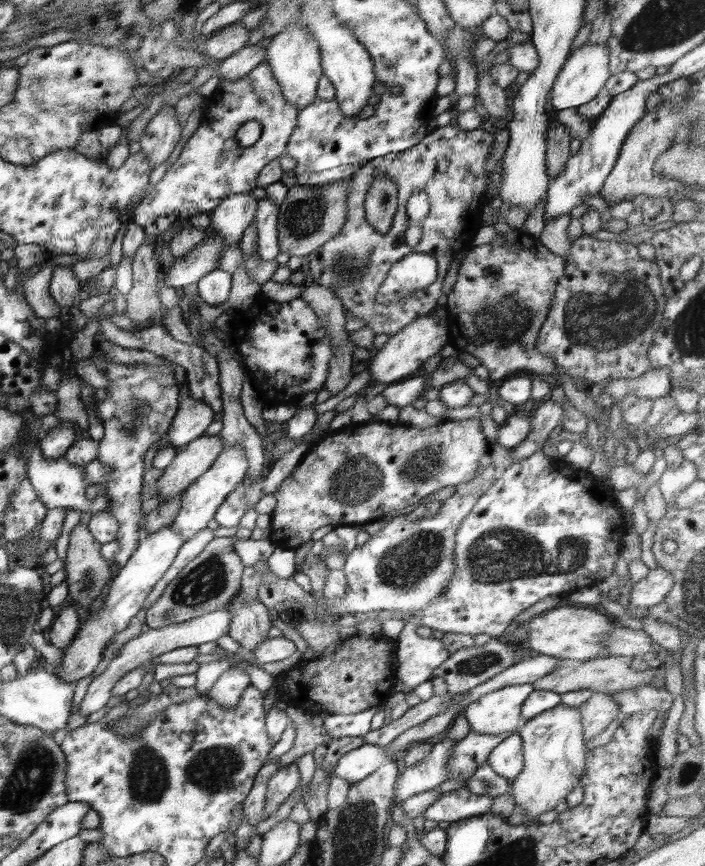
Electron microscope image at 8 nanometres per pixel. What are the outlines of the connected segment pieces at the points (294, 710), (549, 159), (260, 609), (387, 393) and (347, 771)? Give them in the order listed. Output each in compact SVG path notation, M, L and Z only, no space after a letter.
M288 704L285 711L293 721L296 739L290 751L276 759L276 762L280 764L280 768L288 766L288 764L294 764L296 760L308 754L308 752L314 752L316 748L324 745L328 738L332 738L324 725L312 725L310 721L311 714L303 708Z
M549 123L547 128L546 166L550 178L558 176L564 170L566 161L571 157L570 134L566 127L560 123Z
M240 588L231 596L225 609L232 613L227 635L240 644L241 650L252 651L269 638L271 613L258 598L249 598Z
M410 376L403 381L393 382L383 387L373 387L378 393L384 396L388 405L397 408L404 408L412 405L414 401L422 397L426 390L427 380L422 376Z
M363 742L363 746L344 754L336 764L333 776L356 784L374 773L388 761L384 747Z

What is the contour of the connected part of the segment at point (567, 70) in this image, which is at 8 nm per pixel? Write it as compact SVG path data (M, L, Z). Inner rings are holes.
M586 42L574 49L562 65L554 85L550 89L550 104L555 110L571 108L575 111L582 104L594 100L612 75L609 69L608 45L606 43L587 44Z

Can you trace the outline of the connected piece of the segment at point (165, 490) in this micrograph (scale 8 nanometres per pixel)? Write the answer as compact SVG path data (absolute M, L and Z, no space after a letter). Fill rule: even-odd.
M220 435L200 436L190 444L180 448L174 460L164 468L164 473L157 480L157 492L162 501L185 491L206 472L223 451Z

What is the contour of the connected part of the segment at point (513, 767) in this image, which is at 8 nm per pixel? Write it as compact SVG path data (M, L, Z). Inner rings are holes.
M518 732L500 742L487 758L490 767L511 784L524 769L523 741Z

